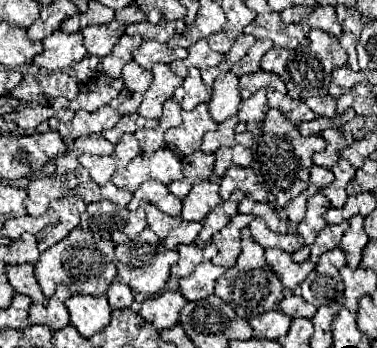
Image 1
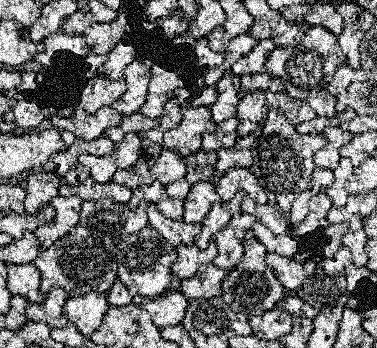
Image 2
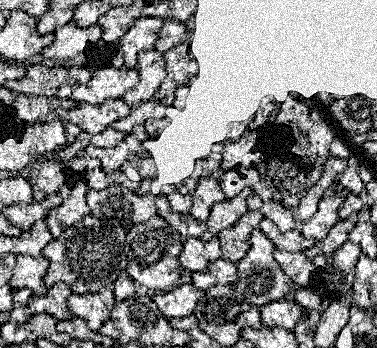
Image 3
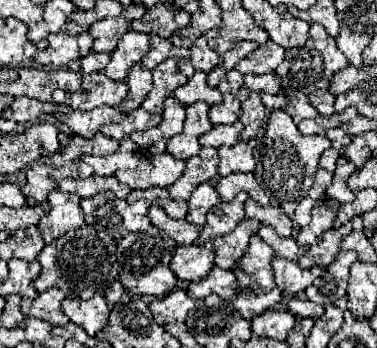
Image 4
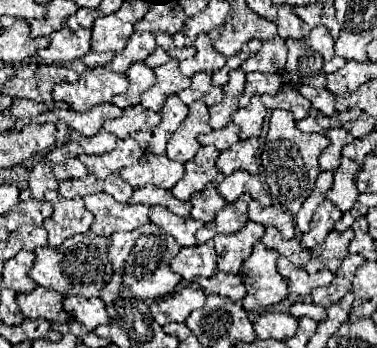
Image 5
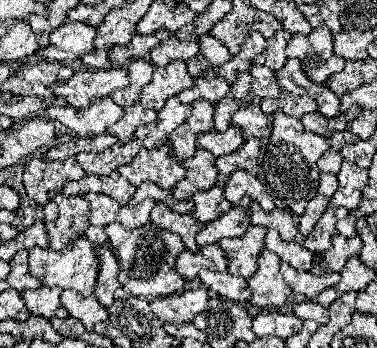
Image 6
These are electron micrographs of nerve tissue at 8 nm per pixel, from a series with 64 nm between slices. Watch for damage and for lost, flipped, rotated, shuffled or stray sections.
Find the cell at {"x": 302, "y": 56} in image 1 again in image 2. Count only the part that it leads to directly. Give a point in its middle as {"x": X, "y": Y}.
{"x": 308, "y": 69}

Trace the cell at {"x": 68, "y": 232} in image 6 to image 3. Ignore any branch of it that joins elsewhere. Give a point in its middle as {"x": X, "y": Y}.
{"x": 74, "y": 208}

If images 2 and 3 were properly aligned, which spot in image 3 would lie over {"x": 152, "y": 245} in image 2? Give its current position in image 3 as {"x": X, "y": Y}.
{"x": 160, "y": 237}

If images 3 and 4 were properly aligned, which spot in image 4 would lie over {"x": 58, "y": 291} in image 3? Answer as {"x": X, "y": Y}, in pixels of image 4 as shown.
{"x": 51, "y": 298}

